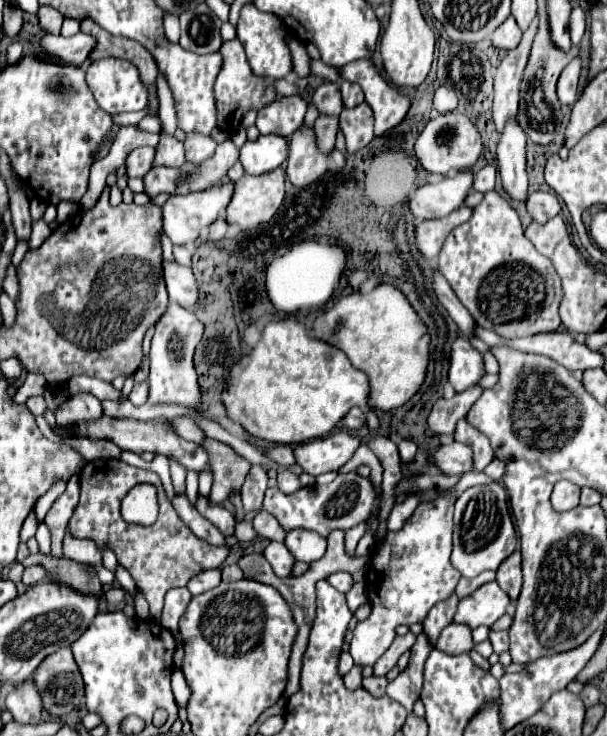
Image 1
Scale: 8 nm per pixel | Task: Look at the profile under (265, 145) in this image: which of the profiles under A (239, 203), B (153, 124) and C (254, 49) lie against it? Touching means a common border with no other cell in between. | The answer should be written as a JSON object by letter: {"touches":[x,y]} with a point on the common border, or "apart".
{"A":{"touches":[263,172]},"B":"apart","C":"apart"}

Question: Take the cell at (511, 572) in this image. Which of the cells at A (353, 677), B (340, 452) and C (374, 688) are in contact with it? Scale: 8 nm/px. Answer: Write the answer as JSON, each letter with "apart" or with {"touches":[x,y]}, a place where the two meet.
{"A":"apart","B":"apart","C":"apart"}

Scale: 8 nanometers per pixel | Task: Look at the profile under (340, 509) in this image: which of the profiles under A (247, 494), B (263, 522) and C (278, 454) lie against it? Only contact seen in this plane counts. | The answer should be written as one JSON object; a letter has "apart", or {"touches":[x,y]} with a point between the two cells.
{"A":{"touches":[263,497]},"B":{"touches":[274,516]},"C":"apart"}

